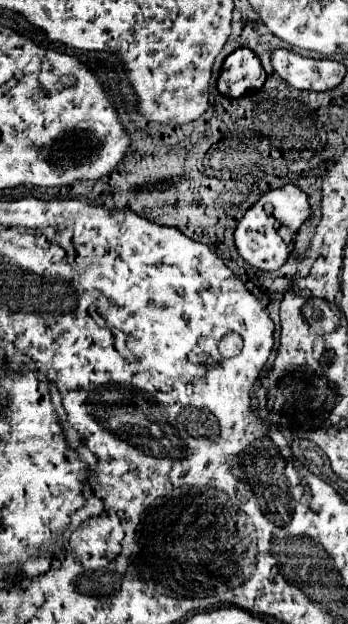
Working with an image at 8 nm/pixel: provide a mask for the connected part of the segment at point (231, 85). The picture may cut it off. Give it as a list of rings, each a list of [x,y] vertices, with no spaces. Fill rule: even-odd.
[[[238,48],[224,60],[216,86],[222,96],[242,98],[260,90],[264,80],[266,72],[260,58],[248,48]]]

